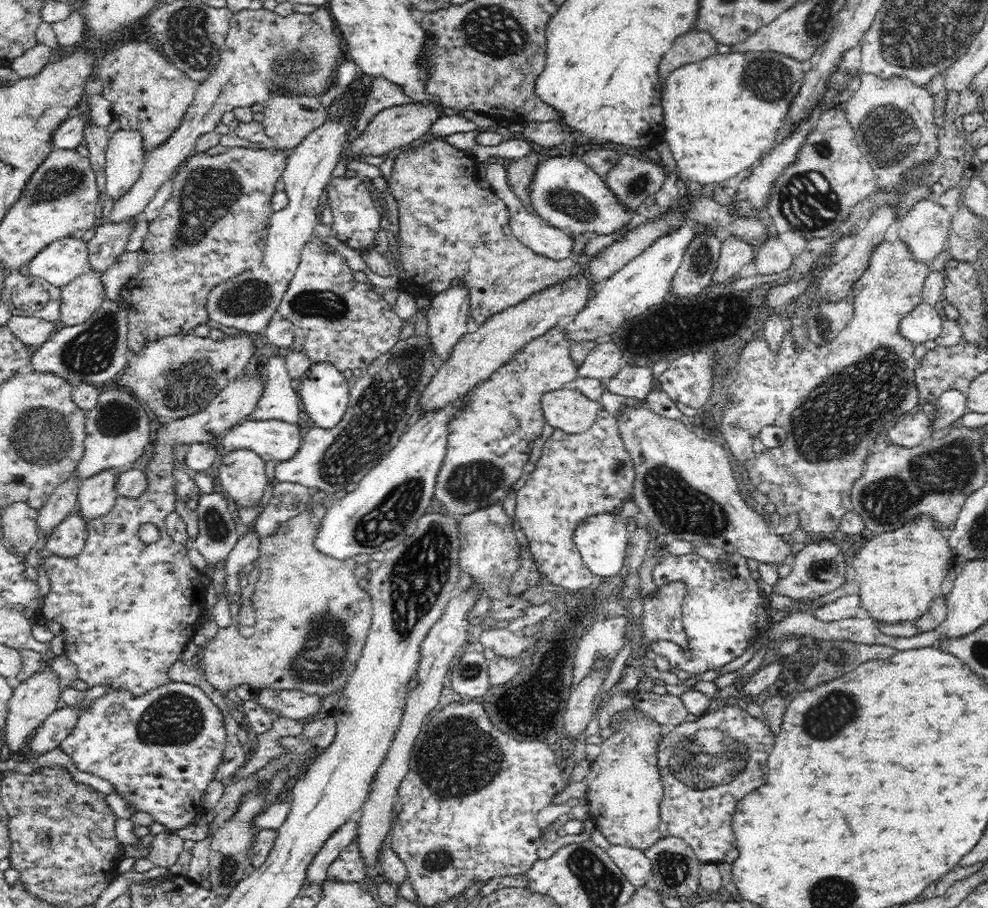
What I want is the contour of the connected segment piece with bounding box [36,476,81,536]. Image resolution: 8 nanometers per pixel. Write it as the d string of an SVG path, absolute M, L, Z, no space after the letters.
M72 476L61 482L56 490L49 496L49 499L39 509L38 533L49 534L51 530L69 514L78 513L78 488L80 488L81 480L76 476Z

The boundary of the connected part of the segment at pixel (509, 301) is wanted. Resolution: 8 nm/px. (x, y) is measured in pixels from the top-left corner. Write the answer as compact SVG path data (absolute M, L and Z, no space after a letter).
M425 138L419 142L415 142L410 146L402 147L400 150L392 152L387 157L393 157L394 166L390 168L390 176L382 176L382 180L386 181L386 196L390 196L390 200L394 200L394 240L390 240L390 248L386 248L386 253L383 254L389 260L390 268L392 268L392 282L396 284L395 288L402 289L402 292L410 292L418 301L430 302L435 296L441 295L442 292L448 291L452 286L464 286L467 288L470 301L470 310L468 312L469 319L474 320L478 324L486 322L493 314L502 312L505 308L514 306L529 296L544 290L546 287L564 282L572 275L579 275L583 269L583 265L576 262L575 258L566 258L562 260L552 260L546 256L540 256L533 252L528 246L522 244L513 235L509 210L506 203L492 189L482 189L477 184L478 162L476 157L470 151L462 152L456 150L454 144L448 144L444 138Z

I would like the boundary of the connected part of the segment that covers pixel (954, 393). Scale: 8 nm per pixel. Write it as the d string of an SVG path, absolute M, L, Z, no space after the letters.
M948 390L944 392L936 401L936 413L933 416L933 430L942 430L969 412L966 393L960 390Z

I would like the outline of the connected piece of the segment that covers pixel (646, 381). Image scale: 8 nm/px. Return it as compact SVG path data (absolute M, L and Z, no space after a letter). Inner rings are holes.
M623 364L616 376L606 381L606 385L613 394L645 401L646 396L657 386L654 382L652 367Z

